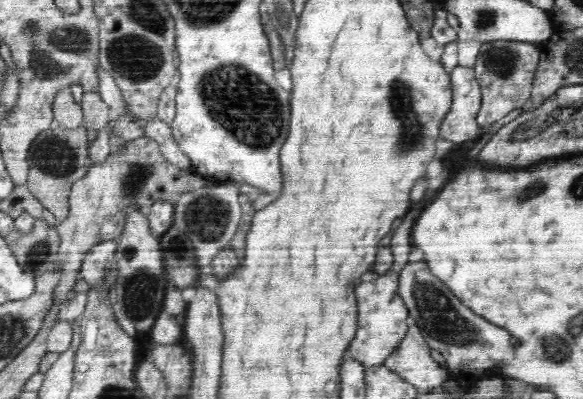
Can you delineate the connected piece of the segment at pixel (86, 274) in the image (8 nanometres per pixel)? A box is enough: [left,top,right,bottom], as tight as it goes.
[80,239,117,287]

